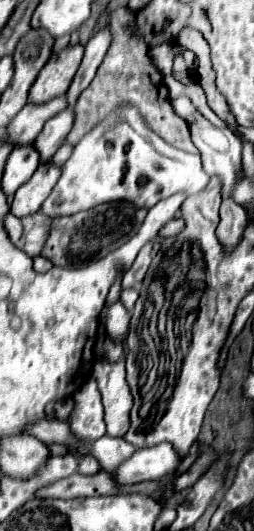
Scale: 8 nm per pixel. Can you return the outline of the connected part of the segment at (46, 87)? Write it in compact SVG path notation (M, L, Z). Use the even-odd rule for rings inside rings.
M68 45L52 55L30 89L30 103L46 103L68 91L84 55L84 45Z

